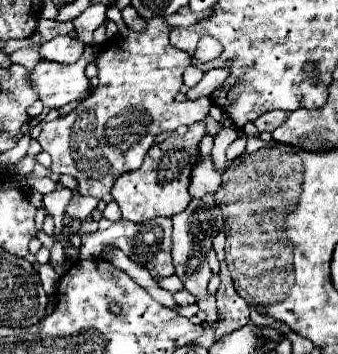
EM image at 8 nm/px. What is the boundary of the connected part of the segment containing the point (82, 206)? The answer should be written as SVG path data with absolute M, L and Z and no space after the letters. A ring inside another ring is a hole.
M74 195L68 209L66 209L66 215L68 217L76 217L76 219L86 219L98 205L100 199L96 197L82 197L82 195Z

